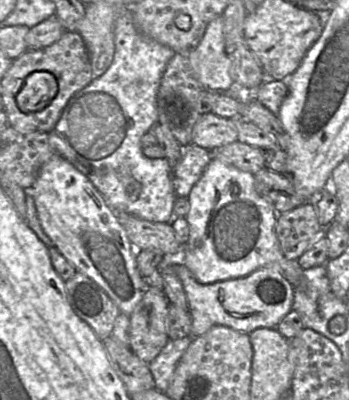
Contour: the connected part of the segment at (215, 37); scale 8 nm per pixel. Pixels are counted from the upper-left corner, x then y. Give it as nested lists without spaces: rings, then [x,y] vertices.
[[[223,17],[212,20],[199,44],[188,53],[195,78],[211,91],[226,92],[236,87],[230,76],[231,61],[225,52]]]

